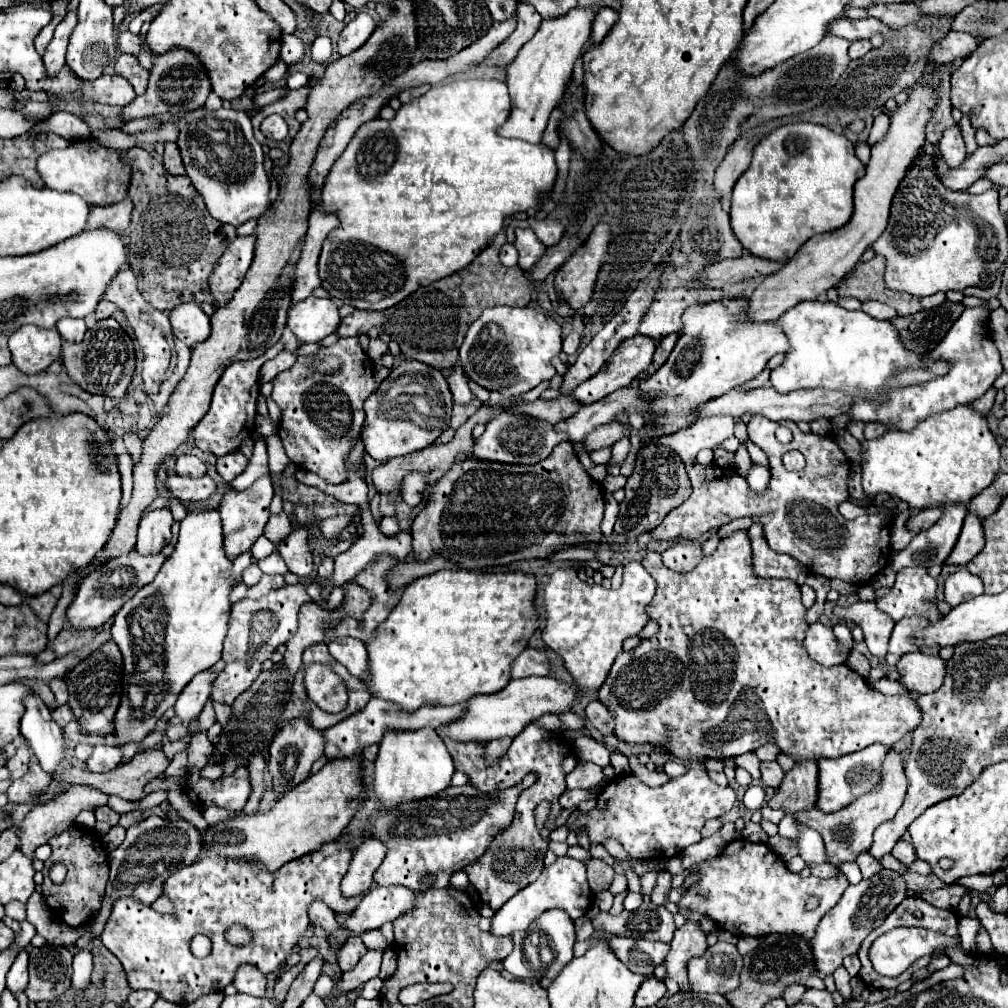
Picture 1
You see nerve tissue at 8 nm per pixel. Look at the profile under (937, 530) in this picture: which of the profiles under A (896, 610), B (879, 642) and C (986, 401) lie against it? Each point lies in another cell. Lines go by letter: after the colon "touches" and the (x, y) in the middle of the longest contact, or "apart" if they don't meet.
A: touches (912, 566)
B: apart
C: apart

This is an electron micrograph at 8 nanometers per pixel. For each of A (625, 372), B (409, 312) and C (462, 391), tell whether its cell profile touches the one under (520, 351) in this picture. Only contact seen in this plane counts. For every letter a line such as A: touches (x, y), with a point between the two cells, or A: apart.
A: apart
B: touches (478, 317)
C: touches (463, 370)

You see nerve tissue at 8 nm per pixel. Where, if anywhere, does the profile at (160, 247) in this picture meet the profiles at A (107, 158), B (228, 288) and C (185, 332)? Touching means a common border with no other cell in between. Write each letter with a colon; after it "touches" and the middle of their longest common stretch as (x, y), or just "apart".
A: touches (131, 171)
B: touches (213, 267)
C: touches (183, 303)

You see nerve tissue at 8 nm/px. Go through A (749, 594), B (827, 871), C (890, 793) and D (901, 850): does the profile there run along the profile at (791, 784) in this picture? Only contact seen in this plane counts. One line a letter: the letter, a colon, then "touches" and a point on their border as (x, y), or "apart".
A: touches (806, 759)
B: apart
C: touches (804, 810)
D: apart

